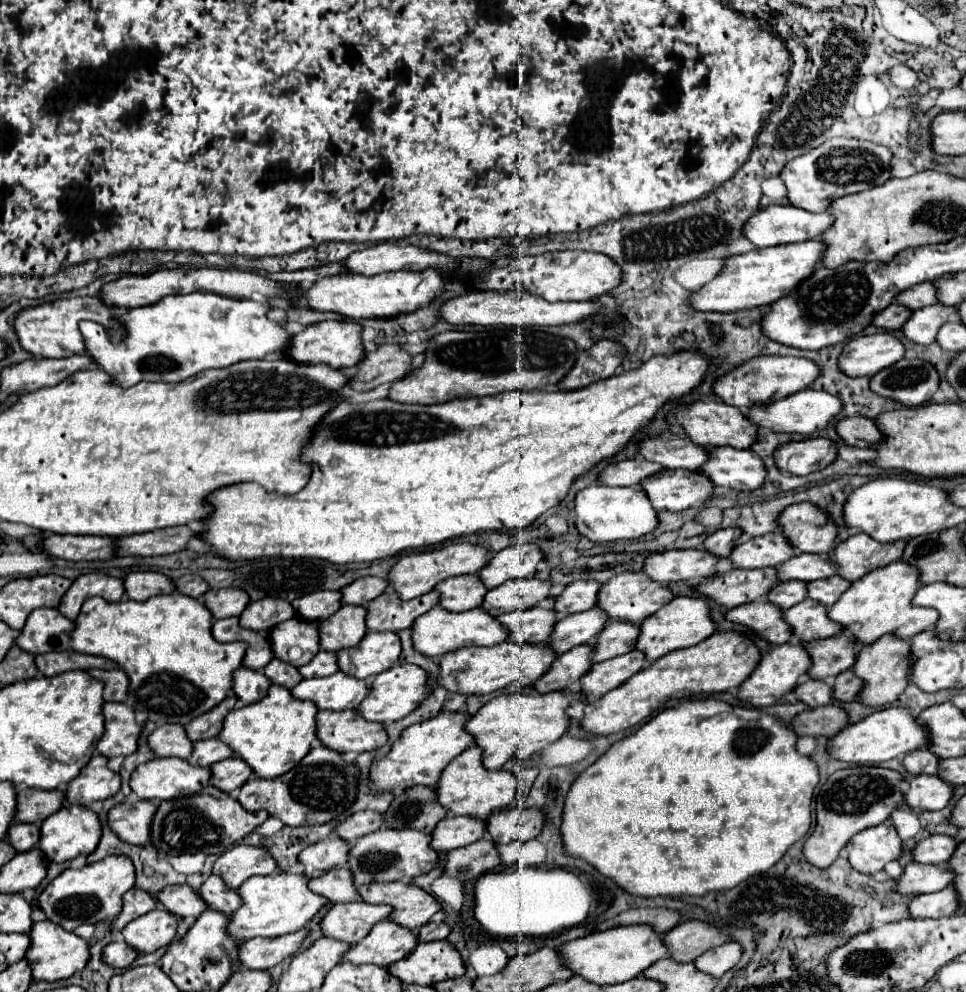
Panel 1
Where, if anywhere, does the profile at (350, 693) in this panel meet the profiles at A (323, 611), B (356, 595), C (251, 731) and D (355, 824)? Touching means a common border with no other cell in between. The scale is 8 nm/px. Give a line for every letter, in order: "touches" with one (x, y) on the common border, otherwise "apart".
A: apart
B: apart
C: touches (304, 700)
D: apart

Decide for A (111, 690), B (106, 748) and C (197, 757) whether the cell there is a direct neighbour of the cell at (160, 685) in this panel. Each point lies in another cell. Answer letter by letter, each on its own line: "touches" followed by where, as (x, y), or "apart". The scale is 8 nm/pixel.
A: touches (126, 681)
B: touches (130, 705)
C: apart

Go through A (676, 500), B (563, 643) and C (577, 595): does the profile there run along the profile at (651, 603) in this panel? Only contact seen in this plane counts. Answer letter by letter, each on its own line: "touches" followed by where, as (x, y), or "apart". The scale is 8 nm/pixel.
A: apart
B: touches (602, 613)
C: touches (596, 596)

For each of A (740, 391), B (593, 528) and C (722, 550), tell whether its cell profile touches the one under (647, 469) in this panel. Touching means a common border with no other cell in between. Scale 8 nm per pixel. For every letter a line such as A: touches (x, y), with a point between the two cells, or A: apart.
A: apart
B: touches (617, 486)
C: apart

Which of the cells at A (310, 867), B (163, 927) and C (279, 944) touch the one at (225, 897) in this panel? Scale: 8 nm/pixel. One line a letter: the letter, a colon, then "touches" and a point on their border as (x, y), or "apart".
A: apart
B: apart
C: apart

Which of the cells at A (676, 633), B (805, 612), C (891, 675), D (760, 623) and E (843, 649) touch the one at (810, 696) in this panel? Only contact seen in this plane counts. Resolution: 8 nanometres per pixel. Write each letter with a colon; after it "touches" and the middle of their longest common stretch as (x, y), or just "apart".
A: apart
B: apart
C: apart
D: apart
E: touches (818, 679)

